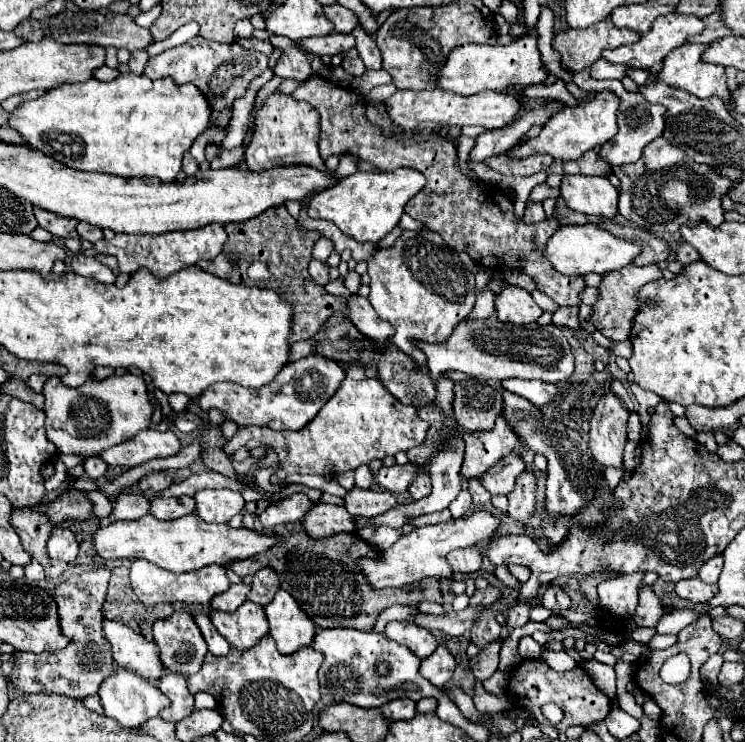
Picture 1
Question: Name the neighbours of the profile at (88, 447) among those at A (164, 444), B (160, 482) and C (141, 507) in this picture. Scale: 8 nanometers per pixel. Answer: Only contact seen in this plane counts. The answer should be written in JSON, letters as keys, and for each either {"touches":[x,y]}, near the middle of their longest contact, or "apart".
{"A":{"touches":[124,440]},"B":"apart","C":"apart"}

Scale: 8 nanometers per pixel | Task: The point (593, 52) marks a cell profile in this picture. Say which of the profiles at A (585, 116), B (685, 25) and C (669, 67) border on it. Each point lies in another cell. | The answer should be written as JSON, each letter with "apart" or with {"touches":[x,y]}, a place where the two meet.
{"A":"apart","B":{"touches":[620,46]},"C":"apart"}

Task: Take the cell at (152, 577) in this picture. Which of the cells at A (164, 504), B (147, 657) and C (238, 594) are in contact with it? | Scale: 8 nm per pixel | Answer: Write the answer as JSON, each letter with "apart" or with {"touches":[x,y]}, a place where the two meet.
{"A":"apart","B":"apart","C":{"touches":[220,593]}}

